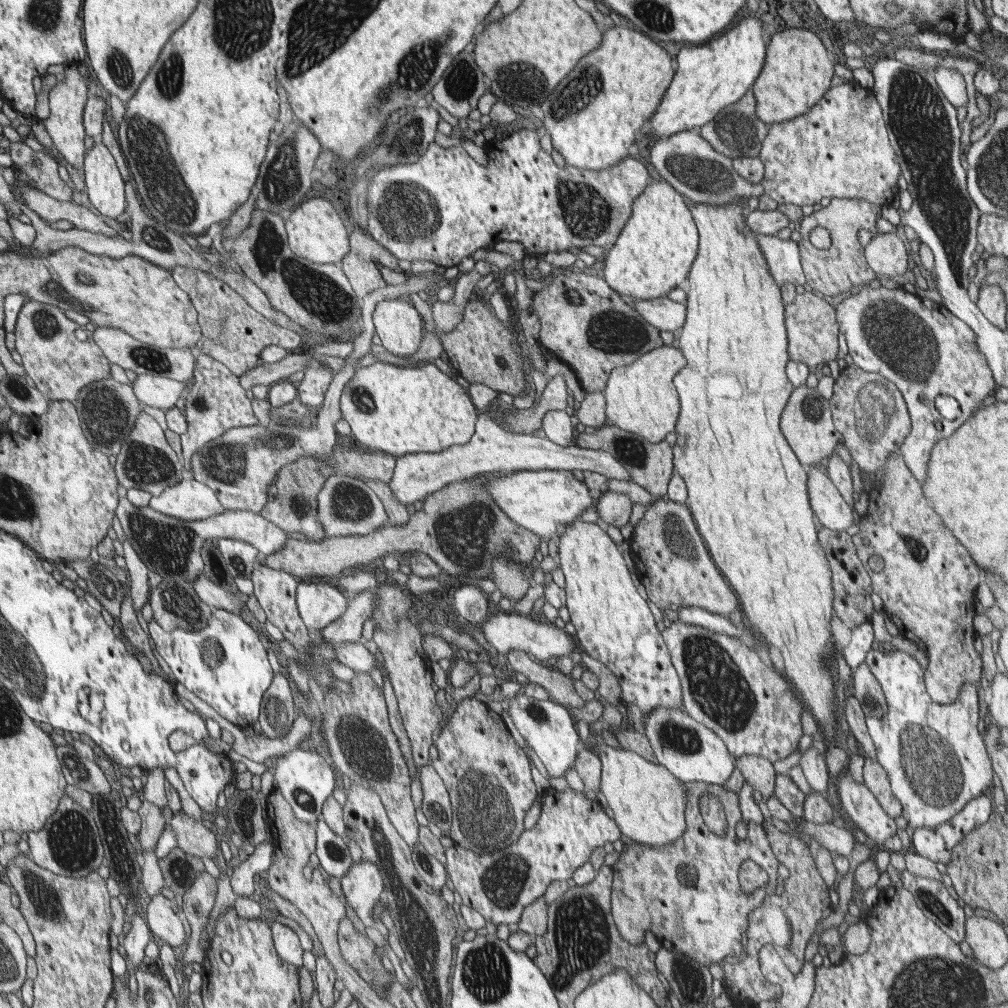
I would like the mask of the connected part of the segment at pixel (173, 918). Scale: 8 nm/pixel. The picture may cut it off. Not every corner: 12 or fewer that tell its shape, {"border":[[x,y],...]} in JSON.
{"border":[[162,894],[148,904],[146,920],[156,939],[186,944],[180,907]]}

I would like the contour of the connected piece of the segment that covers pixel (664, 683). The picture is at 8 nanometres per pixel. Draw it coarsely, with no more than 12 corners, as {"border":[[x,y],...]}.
{"border":[[602,524],[557,538],[582,652],[622,704],[683,710],[679,673]]}

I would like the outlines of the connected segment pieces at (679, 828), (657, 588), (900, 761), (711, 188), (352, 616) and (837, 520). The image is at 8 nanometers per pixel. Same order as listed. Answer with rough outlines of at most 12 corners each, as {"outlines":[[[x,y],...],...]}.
{"outlines":[[[608,740],[594,749],[620,833],[687,831],[686,782]],[[650,503],[628,542],[661,610],[738,608],[686,504]],[[906,651],[865,658],[874,758],[914,828],[994,786],[978,686],[931,699]],[[699,130],[651,148],[658,176],[694,203],[765,194]],[[371,589],[352,595],[344,615],[320,630],[327,642],[359,642],[374,612]],[[816,465],[808,494],[819,527],[844,532],[853,506]]]}

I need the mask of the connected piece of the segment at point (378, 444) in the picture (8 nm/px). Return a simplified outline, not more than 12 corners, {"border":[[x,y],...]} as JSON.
{"border":[[433,362],[356,369],[350,441],[391,453],[466,444],[478,412]]}

